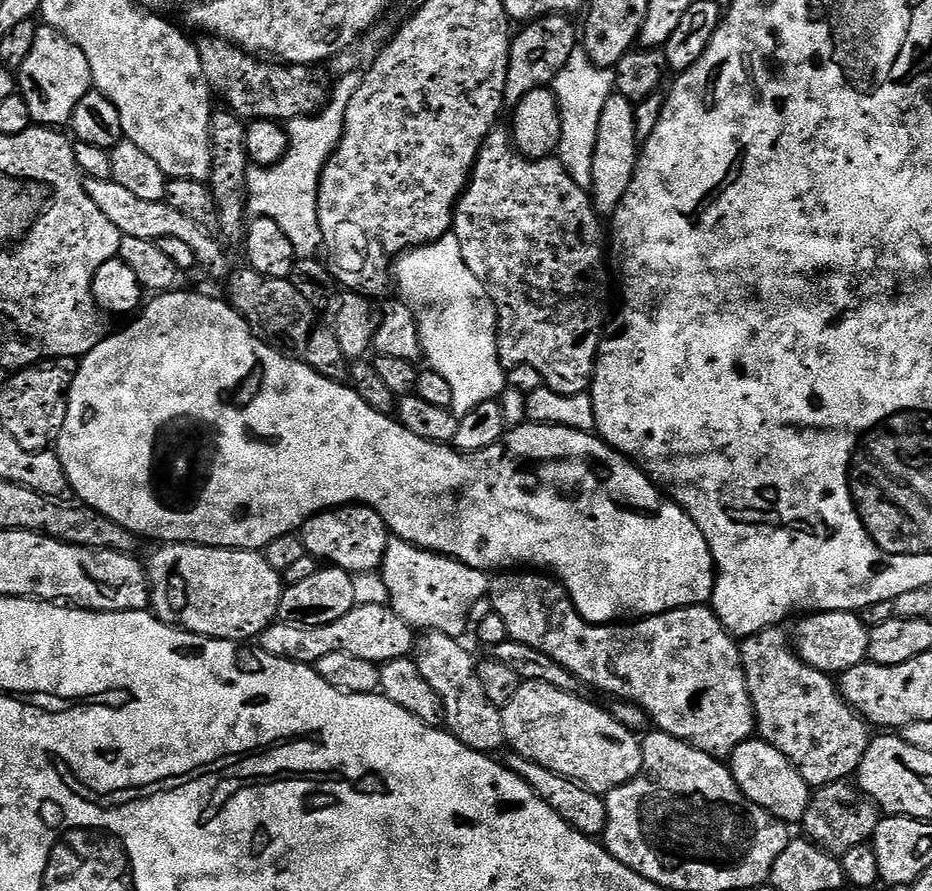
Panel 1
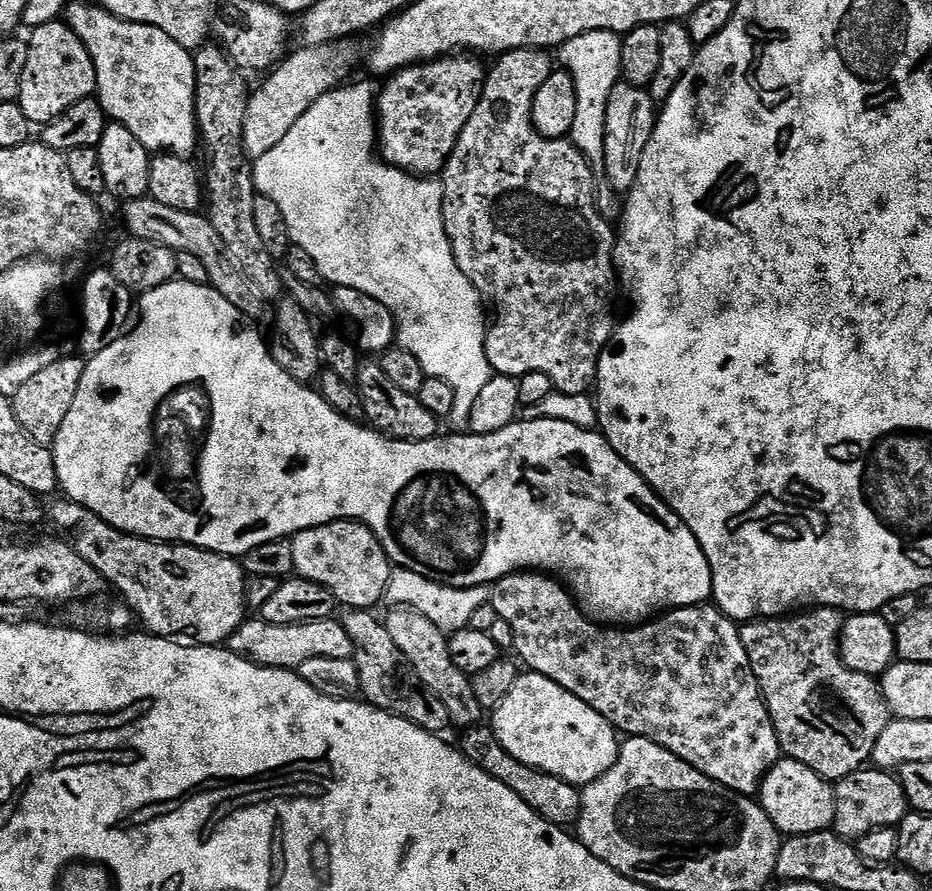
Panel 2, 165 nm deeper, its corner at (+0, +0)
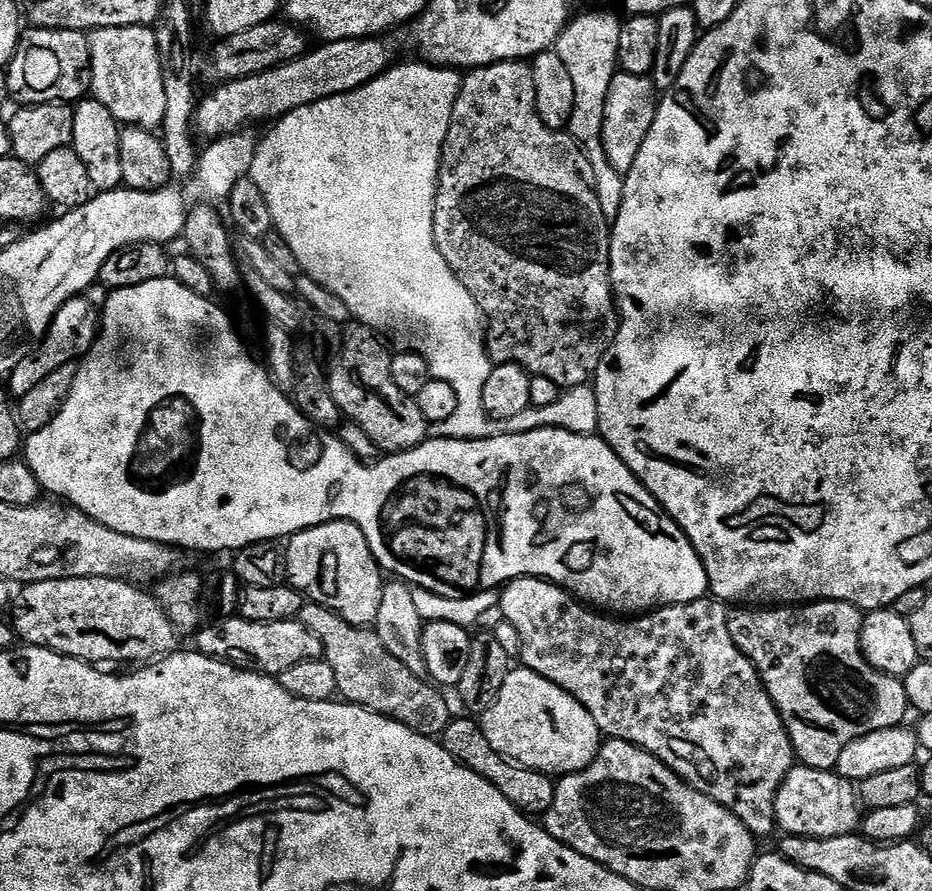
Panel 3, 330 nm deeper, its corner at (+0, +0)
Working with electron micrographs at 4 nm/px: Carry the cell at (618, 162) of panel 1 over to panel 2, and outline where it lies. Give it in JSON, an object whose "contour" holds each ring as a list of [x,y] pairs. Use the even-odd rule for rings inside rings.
{"contour":[[[621,82],[614,86],[606,106],[606,134],[604,135],[604,176],[614,191],[626,194],[638,178],[642,154],[652,137],[656,125],[658,105],[652,100],[651,91],[635,88]]]}

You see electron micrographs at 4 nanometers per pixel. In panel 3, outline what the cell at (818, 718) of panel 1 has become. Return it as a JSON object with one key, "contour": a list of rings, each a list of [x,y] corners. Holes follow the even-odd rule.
{"contour":[[[817,600],[815,602],[804,602],[799,606],[792,606],[796,608],[744,608],[748,606],[740,606],[740,608],[731,613],[728,618],[728,625],[730,626],[730,638],[734,638],[734,642],[738,646],[738,650],[742,650],[742,654],[746,654],[746,658],[750,658],[750,662],[756,668],[756,673],[759,674],[761,682],[764,684],[764,689],[770,694],[770,698],[774,702],[774,706],[780,712],[780,717],[782,718],[782,722],[786,726],[786,730],[788,731],[788,737],[790,738],[790,742],[792,743],[792,749],[796,751],[797,761],[805,768],[817,768],[818,770],[826,770],[827,772],[833,771],[835,769],[836,763],[838,762],[838,758],[842,758],[842,750],[846,750],[846,746],[850,746],[850,742],[854,742],[858,738],[862,738],[866,734],[874,734],[878,730],[890,730],[891,728],[901,727],[905,723],[904,715],[907,712],[910,712],[910,705],[908,703],[908,695],[906,694],[906,690],[904,689],[903,679],[897,678],[895,676],[887,676],[884,672],[877,672],[875,668],[872,668],[868,664],[868,660],[864,656],[864,651],[860,649],[860,635],[862,634],[862,626],[864,625],[865,613],[854,607],[852,604],[847,604],[846,602],[842,602],[841,600]]]}

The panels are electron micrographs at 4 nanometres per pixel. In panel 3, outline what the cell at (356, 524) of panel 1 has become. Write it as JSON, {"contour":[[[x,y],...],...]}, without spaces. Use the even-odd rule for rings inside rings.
{"contour":[[[331,520],[296,532],[287,541],[287,583],[311,603],[326,606],[346,622],[361,626],[375,625],[378,606],[386,583],[385,573],[374,558],[366,534],[349,520]]]}

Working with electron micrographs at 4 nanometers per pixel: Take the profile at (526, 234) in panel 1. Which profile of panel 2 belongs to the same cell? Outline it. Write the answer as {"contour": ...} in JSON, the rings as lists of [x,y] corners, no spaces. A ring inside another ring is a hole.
{"contour":[[[513,48],[511,52],[503,53],[499,57],[500,60],[493,68],[485,75],[484,89],[480,92],[478,102],[474,106],[474,112],[470,114],[470,120],[462,126],[462,132],[458,138],[456,145],[452,152],[448,155],[448,161],[444,164],[442,173],[442,183],[444,185],[444,232],[448,236],[448,241],[452,247],[452,253],[456,259],[456,265],[462,270],[462,274],[466,274],[466,278],[470,278],[470,282],[477,290],[479,290],[481,297],[485,301],[493,300],[496,303],[496,325],[487,329],[484,338],[484,349],[486,350],[486,358],[490,362],[493,373],[497,376],[515,376],[521,378],[531,372],[537,371],[541,374],[546,374],[552,379],[552,387],[557,393],[565,392],[566,394],[578,394],[583,396],[593,391],[596,382],[596,367],[600,361],[600,355],[604,353],[608,343],[612,340],[612,333],[618,323],[616,316],[616,292],[618,296],[618,288],[614,283],[614,228],[607,224],[606,221],[600,217],[600,212],[596,209],[596,184],[598,184],[597,177],[593,176],[592,168],[586,162],[586,158],[580,153],[575,146],[572,145],[571,139],[565,138],[563,140],[548,140],[542,134],[538,134],[538,130],[532,124],[532,99],[534,94],[538,94],[538,86],[542,86],[542,82],[546,82],[546,78],[554,70],[554,60],[552,60],[547,51],[538,48]]]}

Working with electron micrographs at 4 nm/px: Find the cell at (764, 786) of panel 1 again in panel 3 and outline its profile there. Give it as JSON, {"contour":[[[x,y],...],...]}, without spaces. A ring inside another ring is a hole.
{"contour":[[[793,766],[790,774],[782,782],[776,799],[776,823],[781,833],[790,836],[809,836],[810,838],[834,838],[855,833],[862,824],[862,805],[858,795],[858,788],[853,781],[841,776],[833,770],[818,770]]]}

